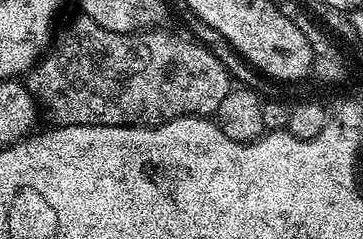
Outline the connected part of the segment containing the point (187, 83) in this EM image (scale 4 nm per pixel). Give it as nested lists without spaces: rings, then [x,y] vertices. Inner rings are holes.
[[[78,17],[63,32],[58,32],[57,38],[52,46],[48,47],[43,58],[27,72],[25,82],[29,93],[34,97],[36,103],[52,120],[52,124],[61,127],[80,127],[89,125],[90,127],[160,127],[174,119],[180,119],[186,115],[198,115],[200,117],[211,117],[218,112],[221,101],[230,93],[233,80],[227,72],[227,67],[210,51],[207,47],[202,47],[199,43],[194,43],[191,39],[182,39],[179,35],[170,35],[167,29],[152,29],[150,31],[136,31],[133,35],[125,33],[113,33],[109,29],[101,29],[92,19]]]

